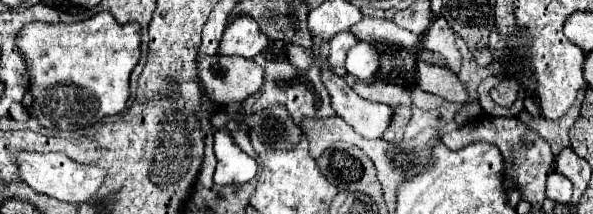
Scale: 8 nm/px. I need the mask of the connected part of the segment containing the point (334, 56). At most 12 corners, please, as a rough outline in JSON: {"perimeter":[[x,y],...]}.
{"perimeter":[[348,31],[330,39],[328,63],[342,69],[348,49],[358,43]]}

